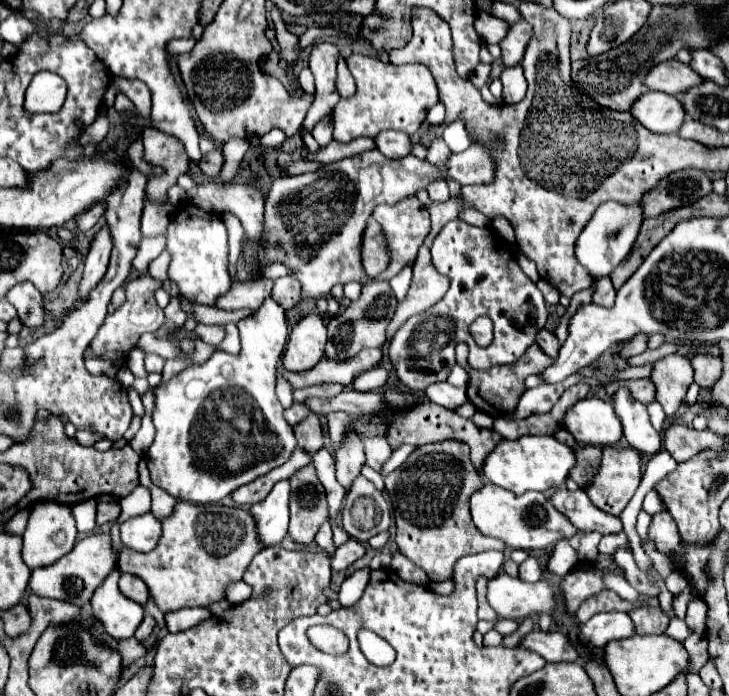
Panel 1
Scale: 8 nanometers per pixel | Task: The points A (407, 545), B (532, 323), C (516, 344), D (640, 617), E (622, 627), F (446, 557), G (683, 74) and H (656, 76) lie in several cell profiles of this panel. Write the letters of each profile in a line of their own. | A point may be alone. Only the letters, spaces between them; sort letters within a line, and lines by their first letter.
A F
B C
D
E
G H

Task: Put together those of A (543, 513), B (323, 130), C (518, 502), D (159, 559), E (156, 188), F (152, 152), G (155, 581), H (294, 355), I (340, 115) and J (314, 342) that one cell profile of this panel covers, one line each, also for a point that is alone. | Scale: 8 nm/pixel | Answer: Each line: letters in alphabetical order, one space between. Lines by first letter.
A C
B
D G
E F
H J
I

